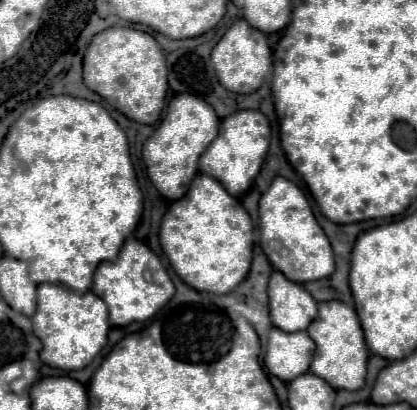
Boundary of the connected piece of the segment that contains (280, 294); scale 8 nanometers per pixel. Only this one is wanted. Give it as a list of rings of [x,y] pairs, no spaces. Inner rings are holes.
[[[273,272],[269,280],[269,310],[271,322],[285,332],[307,330],[317,318],[317,302],[297,282],[289,282],[281,272]]]

